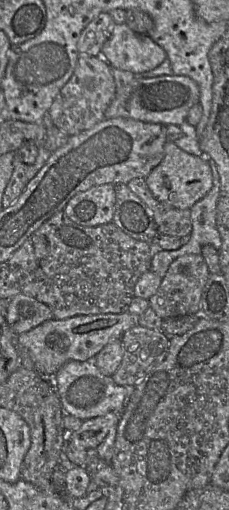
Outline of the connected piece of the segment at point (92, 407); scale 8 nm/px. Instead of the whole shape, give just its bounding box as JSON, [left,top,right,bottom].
[50,357,132,420]

